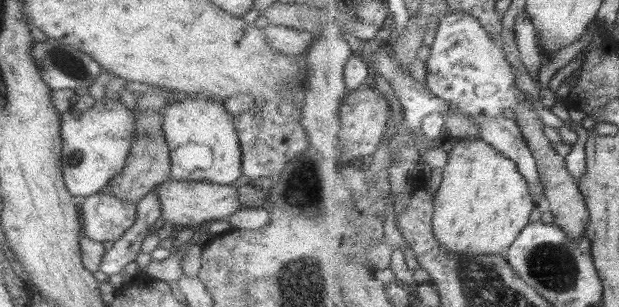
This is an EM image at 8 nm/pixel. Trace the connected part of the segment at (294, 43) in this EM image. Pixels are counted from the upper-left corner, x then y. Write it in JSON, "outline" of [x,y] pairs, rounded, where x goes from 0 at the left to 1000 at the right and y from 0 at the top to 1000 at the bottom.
{"outline":[[[425,75],[431,143],[457,176],[473,176],[489,189],[493,169],[509,134],[502,104],[473,98],[464,85],[444,85]]]}

